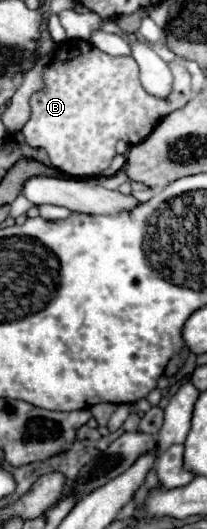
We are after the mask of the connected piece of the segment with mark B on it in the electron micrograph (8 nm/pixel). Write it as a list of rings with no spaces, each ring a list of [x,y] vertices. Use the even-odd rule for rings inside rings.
[[[65,42],[45,70],[45,88],[31,96],[31,118],[21,130],[25,142],[45,148],[51,164],[69,176],[99,176],[111,166],[119,140],[131,146],[143,142],[169,112],[183,108],[191,98],[189,72],[177,62],[169,68],[175,78],[173,92],[161,100],[143,90],[139,66],[131,56],[113,58],[89,42],[69,42],[69,46]]]

